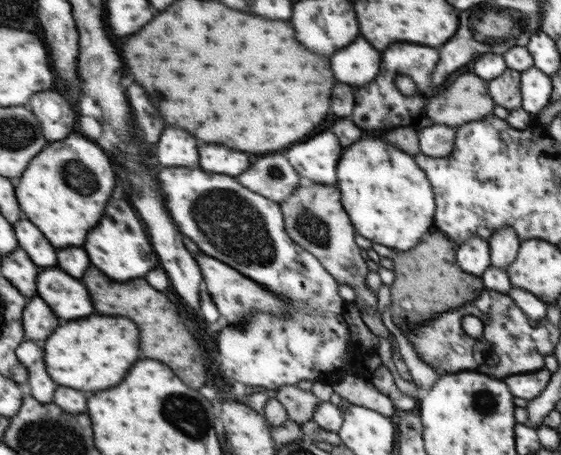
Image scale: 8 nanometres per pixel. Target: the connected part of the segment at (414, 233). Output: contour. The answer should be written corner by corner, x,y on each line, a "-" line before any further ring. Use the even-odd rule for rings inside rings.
381,138
359,140
343,152
343,160
339,160
337,186
343,192
343,204
347,204
347,212
351,212
358,233
371,242
409,250
433,226
437,206
433,202
434,190
413,158

